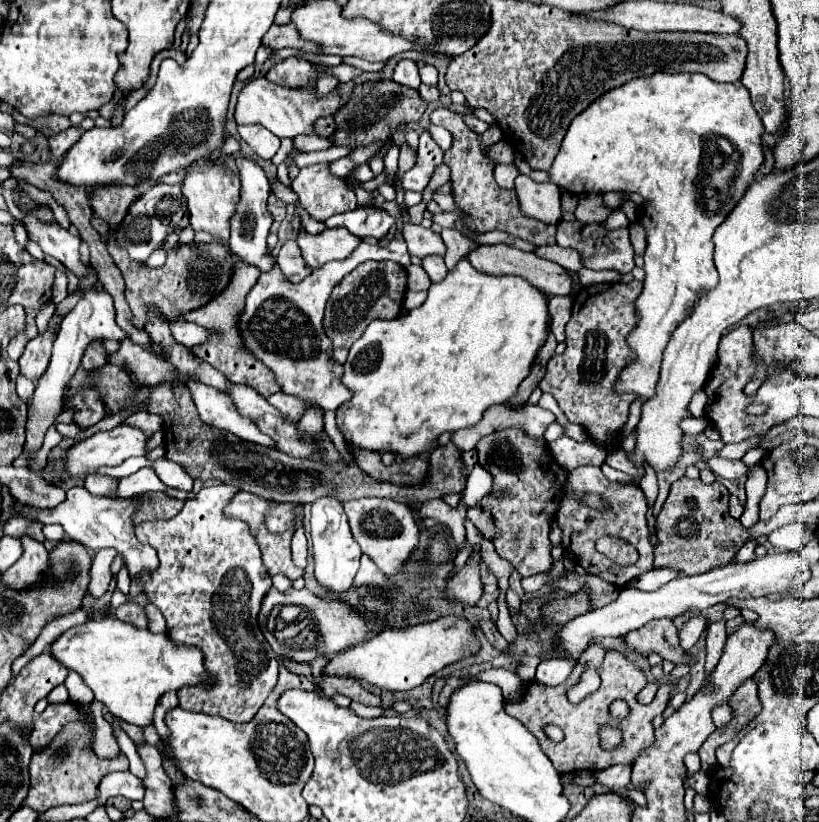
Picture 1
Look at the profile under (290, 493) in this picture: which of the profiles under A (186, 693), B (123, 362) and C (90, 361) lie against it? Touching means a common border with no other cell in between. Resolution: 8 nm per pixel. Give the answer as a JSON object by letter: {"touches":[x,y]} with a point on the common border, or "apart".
{"A":{"touches":[230,484]},"B":{"touches":[115,365]},"C":{"touches":[92,370]}}

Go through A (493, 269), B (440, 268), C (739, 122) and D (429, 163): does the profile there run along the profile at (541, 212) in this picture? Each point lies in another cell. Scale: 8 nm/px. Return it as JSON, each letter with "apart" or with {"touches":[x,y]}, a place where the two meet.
{"A":"apart","B":"apart","C":{"touches":[555,184]},"D":"apart"}

